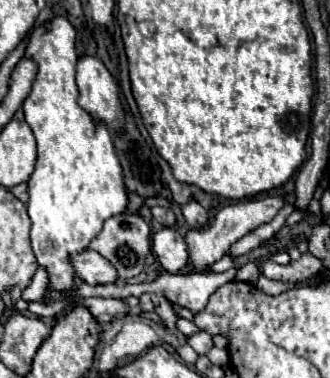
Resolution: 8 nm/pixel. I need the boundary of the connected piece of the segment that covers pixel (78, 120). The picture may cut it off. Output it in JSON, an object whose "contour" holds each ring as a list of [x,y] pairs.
{"contour":[[[54,16],[32,30],[24,58],[32,58],[38,64],[36,78],[32,82],[32,90],[22,104],[24,120],[32,128],[38,144],[38,158],[36,168],[28,180],[30,186],[30,200],[28,200],[28,214],[32,220],[30,242],[36,254],[38,264],[48,268],[50,274],[50,288],[58,292],[66,292],[74,288],[76,276],[72,264],[68,262],[70,254],[76,254],[88,246],[88,242],[100,232],[100,226],[106,218],[122,214],[128,202],[126,186],[122,180],[120,162],[116,162],[116,154],[112,150],[112,136],[104,122],[96,120],[90,112],[86,112],[78,104],[78,86],[76,86],[76,30],[64,16]]]}

